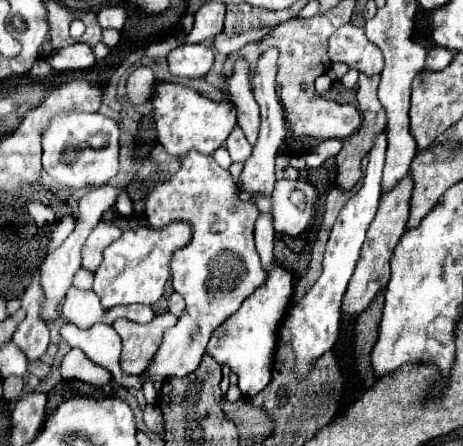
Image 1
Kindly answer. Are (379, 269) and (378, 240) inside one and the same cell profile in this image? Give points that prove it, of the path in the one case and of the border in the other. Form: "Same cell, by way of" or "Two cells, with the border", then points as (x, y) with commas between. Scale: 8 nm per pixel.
Same cell, by way of (384, 254)

